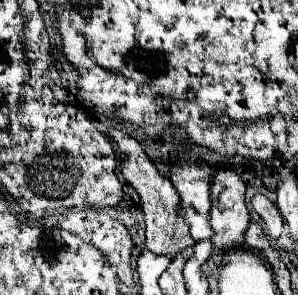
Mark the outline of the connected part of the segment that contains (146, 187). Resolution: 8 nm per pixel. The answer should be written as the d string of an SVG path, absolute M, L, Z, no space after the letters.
M110 128L110 136L114 140L114 146L120 152L120 170L124 174L126 182L140 194L140 204L142 204L144 222L146 222L146 248L152 250L154 254L166 254L172 258L176 252L180 252L188 246L194 246L196 240L190 236L188 224L178 214L180 196L178 196L176 188L172 186L172 182L158 174L156 166L150 162L150 158L146 156L144 148L140 146L140 142L136 138L128 136L122 130L114 130L114 128Z

